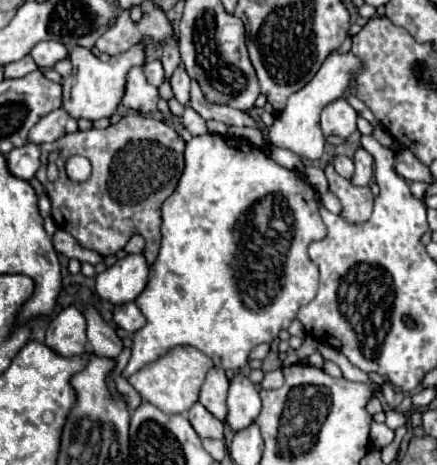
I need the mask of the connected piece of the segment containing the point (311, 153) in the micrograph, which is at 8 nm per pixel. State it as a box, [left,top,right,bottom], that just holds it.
[267,52,363,162]

